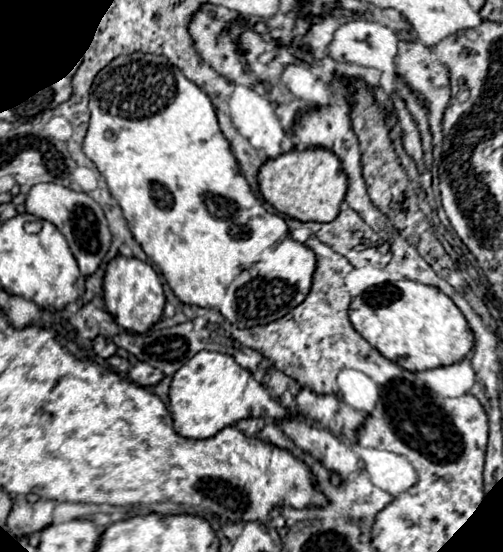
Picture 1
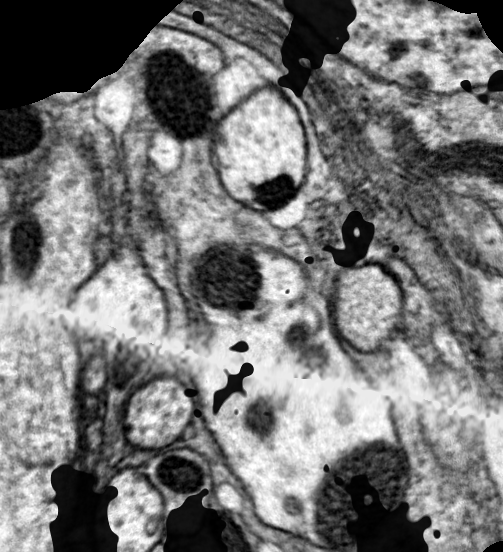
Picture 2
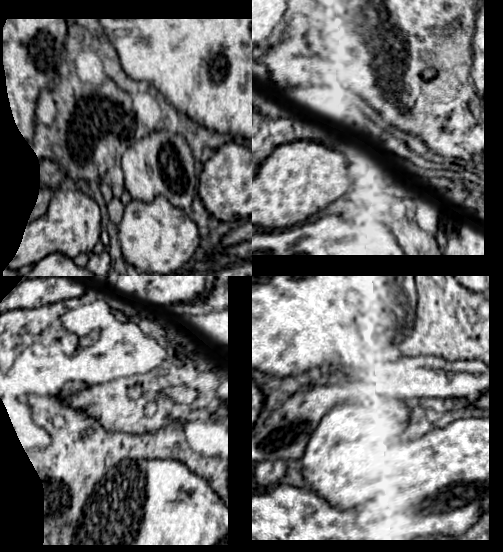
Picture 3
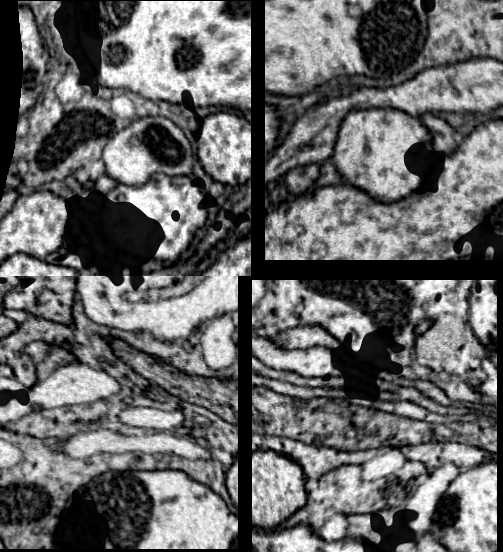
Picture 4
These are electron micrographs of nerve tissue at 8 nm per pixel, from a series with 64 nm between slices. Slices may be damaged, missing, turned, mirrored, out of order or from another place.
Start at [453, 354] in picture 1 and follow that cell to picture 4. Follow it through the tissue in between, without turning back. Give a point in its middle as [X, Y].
[482, 511]

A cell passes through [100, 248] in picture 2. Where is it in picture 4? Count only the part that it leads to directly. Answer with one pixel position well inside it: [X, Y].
[445, 142]

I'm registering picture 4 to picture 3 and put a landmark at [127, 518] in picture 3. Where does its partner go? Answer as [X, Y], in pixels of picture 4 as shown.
[122, 521]

